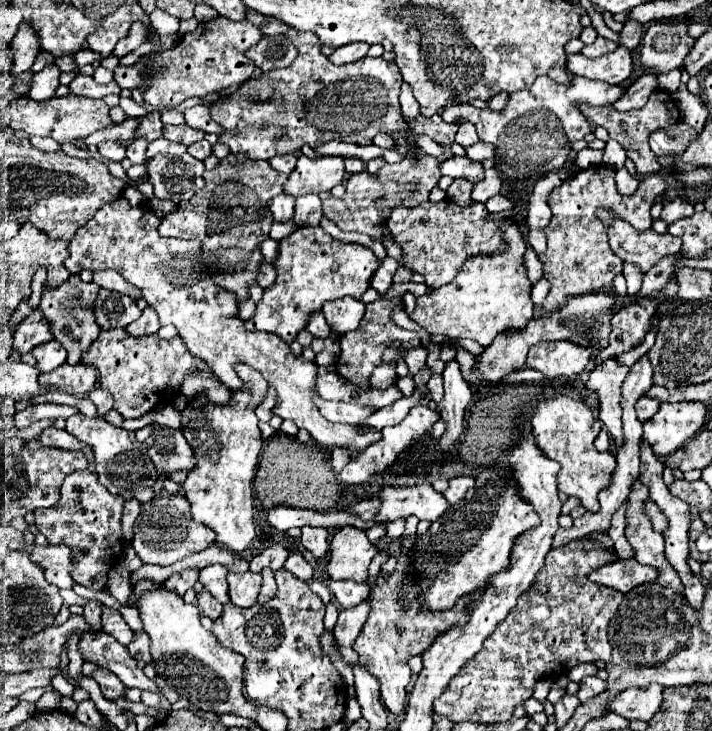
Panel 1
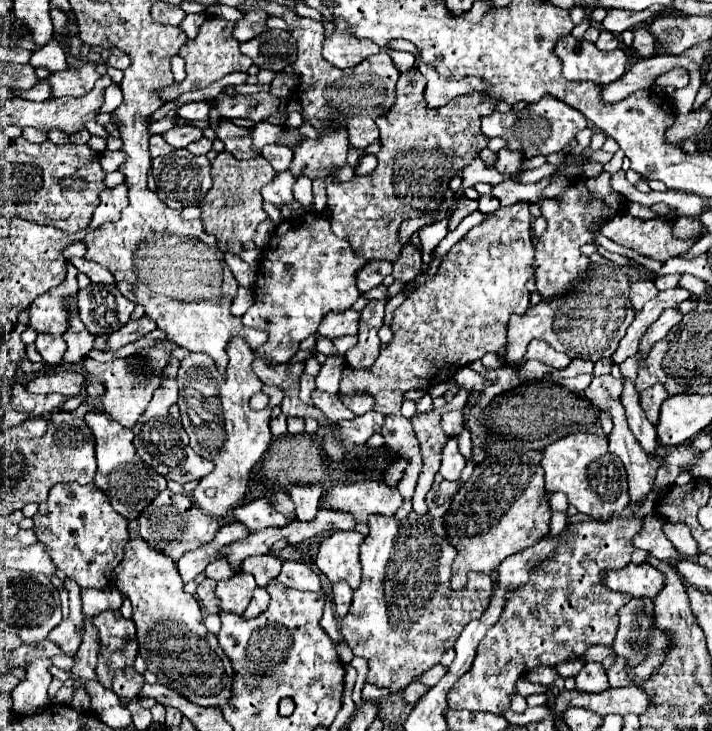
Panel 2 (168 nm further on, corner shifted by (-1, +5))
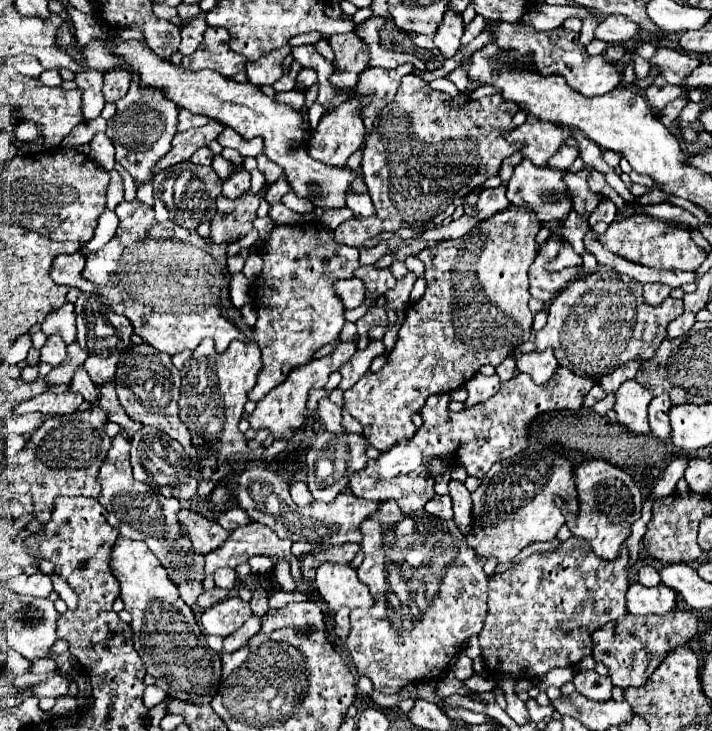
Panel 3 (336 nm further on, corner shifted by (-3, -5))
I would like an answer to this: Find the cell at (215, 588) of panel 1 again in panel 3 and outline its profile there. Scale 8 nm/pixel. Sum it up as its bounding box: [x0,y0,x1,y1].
[213,568,237,590]

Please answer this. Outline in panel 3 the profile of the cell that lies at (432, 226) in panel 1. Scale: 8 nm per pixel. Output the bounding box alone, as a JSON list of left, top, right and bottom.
[385,272,417,310]

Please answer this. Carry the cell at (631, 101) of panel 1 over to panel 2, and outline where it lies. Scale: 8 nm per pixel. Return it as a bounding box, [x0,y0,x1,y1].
[655,68,689,88]

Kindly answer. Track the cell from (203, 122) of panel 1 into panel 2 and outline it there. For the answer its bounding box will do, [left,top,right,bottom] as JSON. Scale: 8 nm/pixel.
[179,102,209,120]

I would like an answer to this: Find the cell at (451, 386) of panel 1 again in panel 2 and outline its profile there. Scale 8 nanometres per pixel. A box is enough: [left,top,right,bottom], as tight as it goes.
[439,436,465,480]

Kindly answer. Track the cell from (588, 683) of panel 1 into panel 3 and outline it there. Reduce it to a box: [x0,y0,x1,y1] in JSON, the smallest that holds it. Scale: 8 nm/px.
[573,670,611,700]

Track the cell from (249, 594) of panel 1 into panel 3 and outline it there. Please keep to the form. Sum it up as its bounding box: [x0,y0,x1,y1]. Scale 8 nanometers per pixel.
[201,596,251,636]

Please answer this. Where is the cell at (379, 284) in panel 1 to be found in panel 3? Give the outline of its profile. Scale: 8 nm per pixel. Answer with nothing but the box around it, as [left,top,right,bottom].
[337,278,367,308]

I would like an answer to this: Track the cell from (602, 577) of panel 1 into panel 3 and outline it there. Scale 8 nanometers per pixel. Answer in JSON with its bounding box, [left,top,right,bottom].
[627,582,677,614]

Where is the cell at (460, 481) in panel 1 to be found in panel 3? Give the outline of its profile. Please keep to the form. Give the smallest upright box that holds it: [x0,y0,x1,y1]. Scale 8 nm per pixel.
[425,496,453,520]

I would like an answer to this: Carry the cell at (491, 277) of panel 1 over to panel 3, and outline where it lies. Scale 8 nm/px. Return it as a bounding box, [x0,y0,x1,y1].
[343,206,541,452]

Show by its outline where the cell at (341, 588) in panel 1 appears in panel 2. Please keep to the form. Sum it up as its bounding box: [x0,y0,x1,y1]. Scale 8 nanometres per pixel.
[333,582,353,618]

